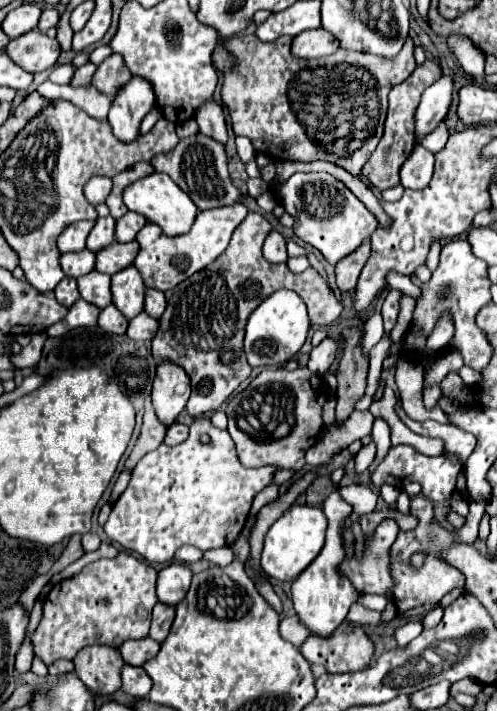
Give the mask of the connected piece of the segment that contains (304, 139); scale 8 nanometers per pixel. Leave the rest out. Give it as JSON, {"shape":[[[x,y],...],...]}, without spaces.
{"shape":[[[239,34],[227,40],[227,50],[237,56],[237,66],[223,80],[221,100],[231,114],[233,132],[237,136],[247,136],[257,154],[265,154],[275,162],[327,160],[351,174],[359,174],[383,136],[389,90],[409,78],[415,70],[411,36],[407,36],[407,44],[403,44],[399,56],[393,56],[391,60],[351,50],[341,50],[315,60],[301,60],[291,56],[289,46],[291,36],[283,36],[275,42],[261,42],[255,34]]]}

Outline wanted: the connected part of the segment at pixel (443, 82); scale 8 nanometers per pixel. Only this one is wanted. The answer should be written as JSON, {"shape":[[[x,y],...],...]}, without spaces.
{"shape":[[[443,76],[423,92],[421,104],[415,112],[415,146],[419,146],[421,140],[439,126],[439,122],[443,122],[451,104],[451,94],[453,80],[449,76]]]}

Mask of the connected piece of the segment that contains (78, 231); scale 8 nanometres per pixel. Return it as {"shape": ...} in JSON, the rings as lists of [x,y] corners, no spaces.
{"shape":[[[83,220],[83,222],[73,222],[69,224],[63,234],[59,236],[57,240],[57,246],[59,246],[59,252],[65,254],[65,252],[77,252],[77,250],[83,250],[85,248],[85,238],[89,234],[89,230],[93,228],[93,220]]]}

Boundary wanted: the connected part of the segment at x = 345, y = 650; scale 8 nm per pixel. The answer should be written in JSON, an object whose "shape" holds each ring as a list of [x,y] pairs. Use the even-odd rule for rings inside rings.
{"shape":[[[349,622],[327,636],[309,636],[301,646],[301,654],[307,662],[323,664],[327,672],[355,672],[367,668],[373,656],[373,642],[367,638],[363,626]]]}

